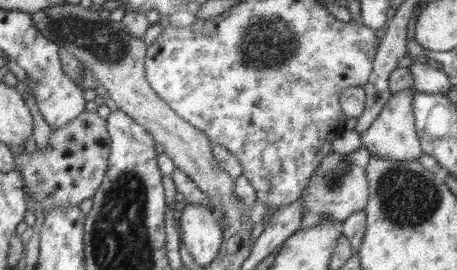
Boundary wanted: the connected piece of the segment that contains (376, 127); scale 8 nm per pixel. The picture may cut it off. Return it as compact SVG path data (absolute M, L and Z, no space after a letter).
M413 89L393 93L380 111L379 116L371 123L371 126L360 135L361 145L365 146L371 156L377 156L381 160L395 160L395 162L407 162L419 159L423 152L419 136L415 128L413 108Z

